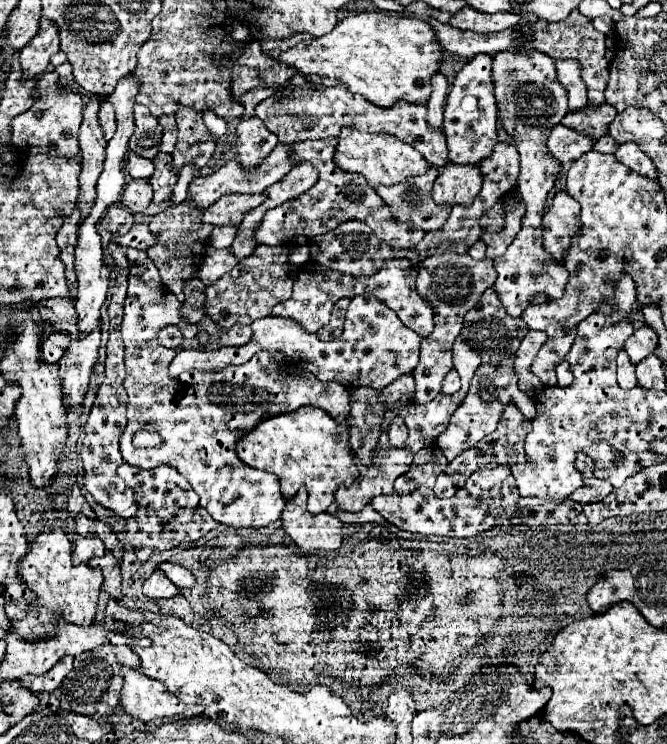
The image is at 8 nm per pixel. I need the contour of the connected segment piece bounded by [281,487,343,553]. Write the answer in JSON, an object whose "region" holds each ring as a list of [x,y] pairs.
{"region":[[[305,487],[297,491],[297,497],[285,501],[285,509],[281,511],[285,533],[301,547],[303,553],[339,549],[343,523],[329,513],[311,515],[305,505]]]}

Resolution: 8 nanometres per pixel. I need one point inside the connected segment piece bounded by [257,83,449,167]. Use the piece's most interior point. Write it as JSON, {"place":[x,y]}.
{"place":[319,112]}

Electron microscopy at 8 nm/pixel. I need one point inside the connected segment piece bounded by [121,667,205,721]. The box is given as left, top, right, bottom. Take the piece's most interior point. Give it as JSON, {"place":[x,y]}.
{"place":[143,698]}

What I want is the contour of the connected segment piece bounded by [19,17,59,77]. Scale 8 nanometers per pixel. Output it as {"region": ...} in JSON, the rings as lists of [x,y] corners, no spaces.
{"region":[[[43,17],[39,33],[21,49],[21,55],[19,55],[25,77],[37,77],[45,73],[51,55],[57,51],[59,51],[57,25]]]}

